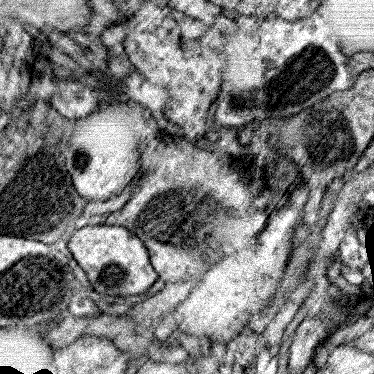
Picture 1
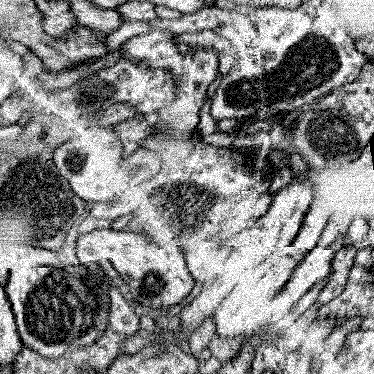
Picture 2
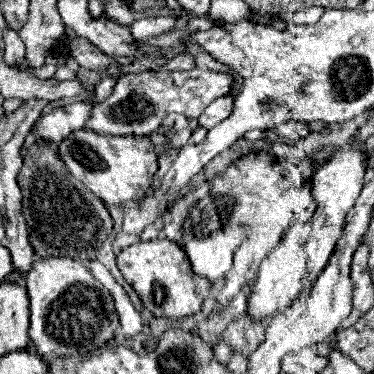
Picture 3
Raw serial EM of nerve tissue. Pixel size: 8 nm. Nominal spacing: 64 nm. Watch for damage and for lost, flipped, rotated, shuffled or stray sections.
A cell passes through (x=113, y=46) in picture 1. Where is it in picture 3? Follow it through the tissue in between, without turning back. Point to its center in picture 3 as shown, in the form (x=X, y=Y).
(x=322, y=74)

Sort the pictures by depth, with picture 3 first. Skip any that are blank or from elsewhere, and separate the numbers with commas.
3, 2, 1

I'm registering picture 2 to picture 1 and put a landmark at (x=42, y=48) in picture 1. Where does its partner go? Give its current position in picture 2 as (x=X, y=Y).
(x=34, y=69)

